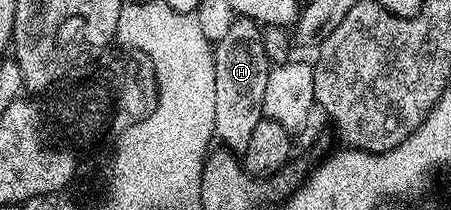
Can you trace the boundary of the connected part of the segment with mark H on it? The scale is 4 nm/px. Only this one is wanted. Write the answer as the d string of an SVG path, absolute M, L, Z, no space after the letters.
M236 17L225 38L213 48L215 136L226 149L242 154L257 122L263 119L263 104L271 63L265 54L258 21Z

